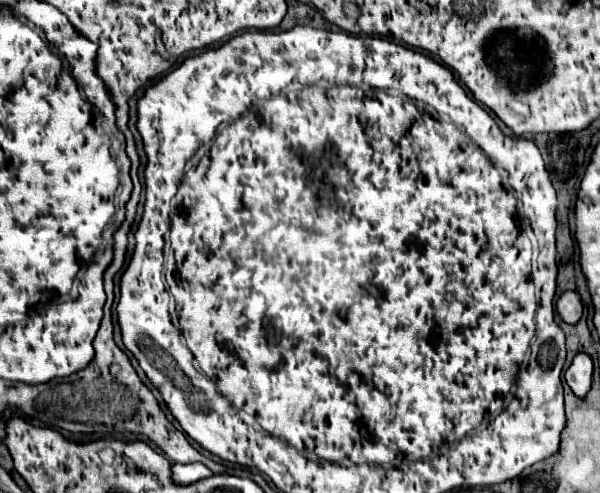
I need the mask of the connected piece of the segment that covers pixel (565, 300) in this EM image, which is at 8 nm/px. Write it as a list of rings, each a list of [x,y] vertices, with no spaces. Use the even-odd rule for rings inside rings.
[[[565,291],[559,299],[557,299],[557,313],[567,321],[567,323],[577,323],[581,319],[583,313],[583,303],[577,291]]]

